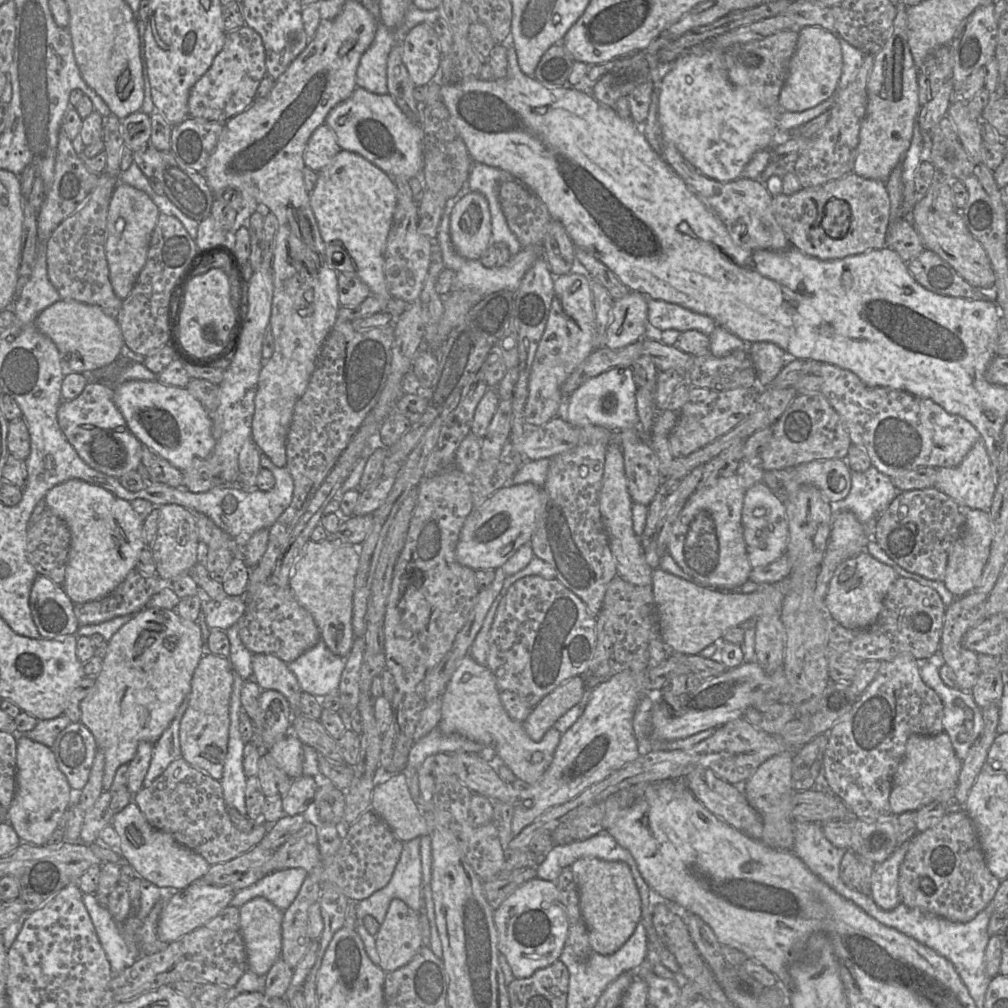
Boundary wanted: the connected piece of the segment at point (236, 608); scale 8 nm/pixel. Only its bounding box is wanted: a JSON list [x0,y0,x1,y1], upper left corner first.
[205,597,246,631]

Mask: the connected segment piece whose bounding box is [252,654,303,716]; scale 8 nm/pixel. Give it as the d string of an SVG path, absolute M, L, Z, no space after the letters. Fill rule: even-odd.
M269 654L252 656L254 681L262 690L280 692L289 702L291 715L299 713L300 698L303 690L287 664Z

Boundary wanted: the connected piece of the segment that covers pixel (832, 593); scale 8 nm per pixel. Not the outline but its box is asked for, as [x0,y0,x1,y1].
[824,551,897,629]

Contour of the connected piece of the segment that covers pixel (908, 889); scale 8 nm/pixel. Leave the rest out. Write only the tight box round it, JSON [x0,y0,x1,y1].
[899,810,1001,923]

